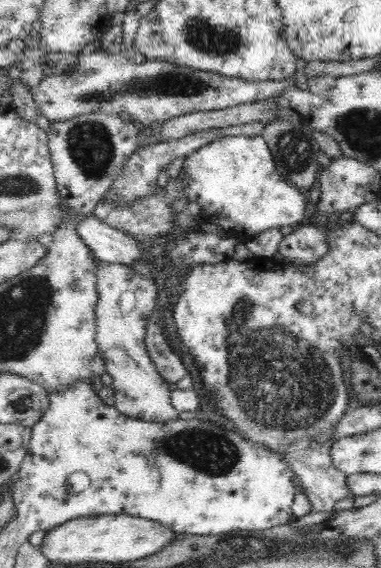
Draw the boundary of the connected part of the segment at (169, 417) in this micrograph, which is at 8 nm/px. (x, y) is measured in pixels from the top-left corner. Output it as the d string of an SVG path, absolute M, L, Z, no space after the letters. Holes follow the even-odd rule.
M98 263L98 305L96 305L96 340L99 351L104 355L106 361L106 373L111 375L115 393L114 405L120 413L131 418L142 419L152 423L168 423L178 419L179 411L172 405L171 389L172 386L160 375L156 366L149 357L146 350L145 340L146 327L148 327L148 317L155 313L156 298L159 296L159 290L162 287L162 281L154 281L134 274L131 267L124 264L104 264ZM126 292L134 293L135 306L127 313L120 309L120 299Z

